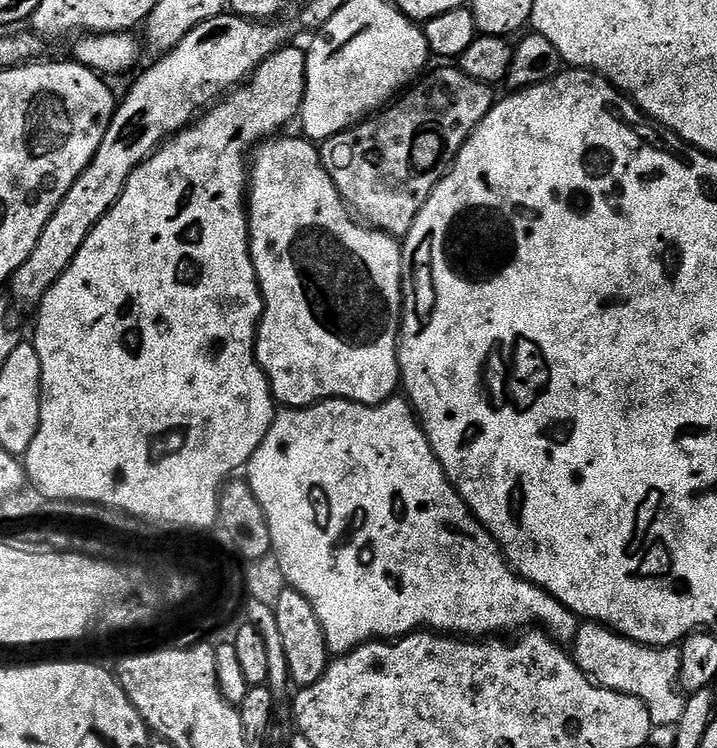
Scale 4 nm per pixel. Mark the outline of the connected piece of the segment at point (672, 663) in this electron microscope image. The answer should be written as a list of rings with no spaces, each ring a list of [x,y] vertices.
[[[584,622],[572,640],[570,655],[589,680],[642,701],[657,729],[671,729],[682,718],[686,696],[680,687],[679,647],[638,644],[603,624]]]

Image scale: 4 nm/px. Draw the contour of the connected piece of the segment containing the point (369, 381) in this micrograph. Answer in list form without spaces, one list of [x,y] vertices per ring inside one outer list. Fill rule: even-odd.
[[[307,138],[280,139],[269,139],[255,149],[250,160],[250,183],[246,193],[248,248],[252,252],[254,270],[264,299],[264,312],[260,315],[260,326],[256,330],[256,361],[260,364],[264,377],[272,388],[273,397],[281,405],[290,408],[308,408],[311,404],[319,404],[321,400],[352,400],[356,404],[384,404],[397,395],[402,384],[398,358],[404,303],[404,253],[401,241],[397,237],[388,235],[387,232],[365,226],[354,219],[353,213],[340,196],[340,191],[334,186],[330,174],[324,169],[324,164],[320,161],[319,147],[313,141]]]

